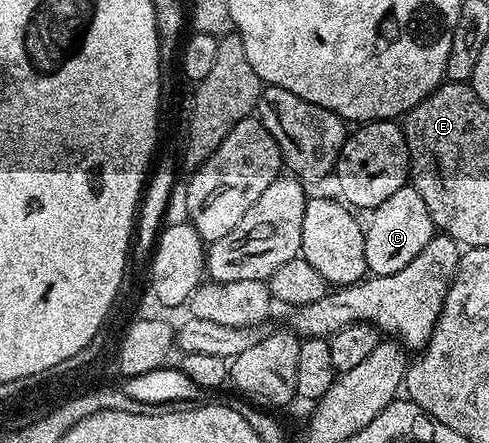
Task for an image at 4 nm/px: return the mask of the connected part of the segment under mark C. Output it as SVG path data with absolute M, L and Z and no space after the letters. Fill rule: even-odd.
M412 186L396 190L396 194L372 209L369 216L370 221L367 219L364 224L364 258L370 276L387 276L396 274L396 270L404 270L404 266L408 266L436 234L432 214L428 214L424 198L420 198Z

